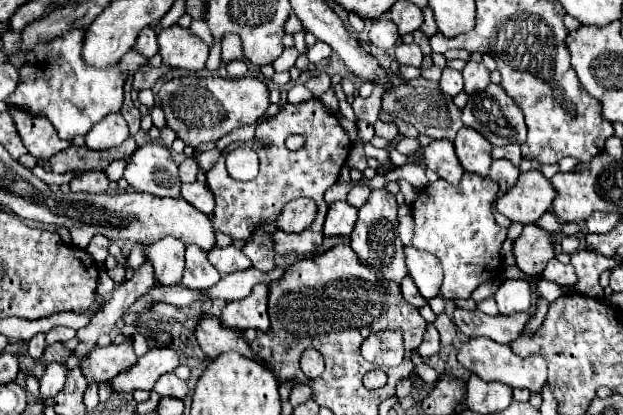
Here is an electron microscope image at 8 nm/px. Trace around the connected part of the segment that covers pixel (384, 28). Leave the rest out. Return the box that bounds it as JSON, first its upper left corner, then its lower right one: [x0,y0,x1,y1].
[369,19,399,49]

